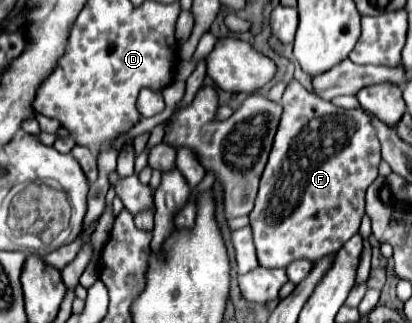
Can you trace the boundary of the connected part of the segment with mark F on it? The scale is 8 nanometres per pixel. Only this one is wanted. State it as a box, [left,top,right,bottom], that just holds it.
[250,81,380,269]

